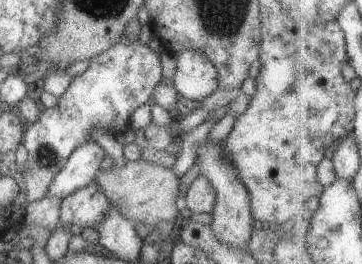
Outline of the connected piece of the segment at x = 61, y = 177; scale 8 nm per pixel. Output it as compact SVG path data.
M93 140L77 147L51 181L45 197L63 200L76 190L89 186L89 183L95 182L99 166L105 157L105 150Z

